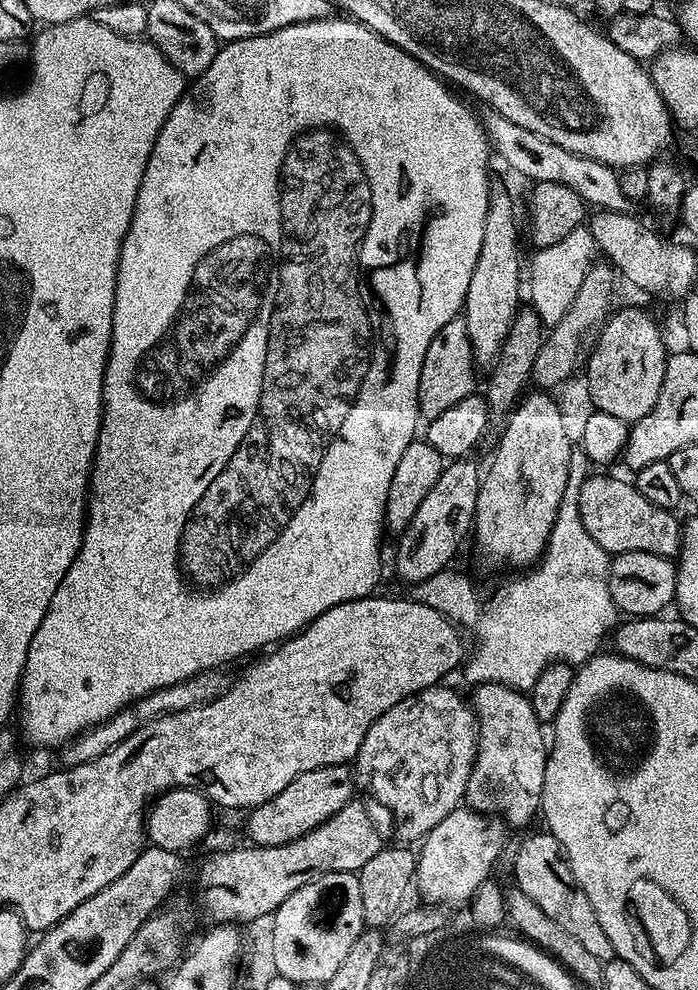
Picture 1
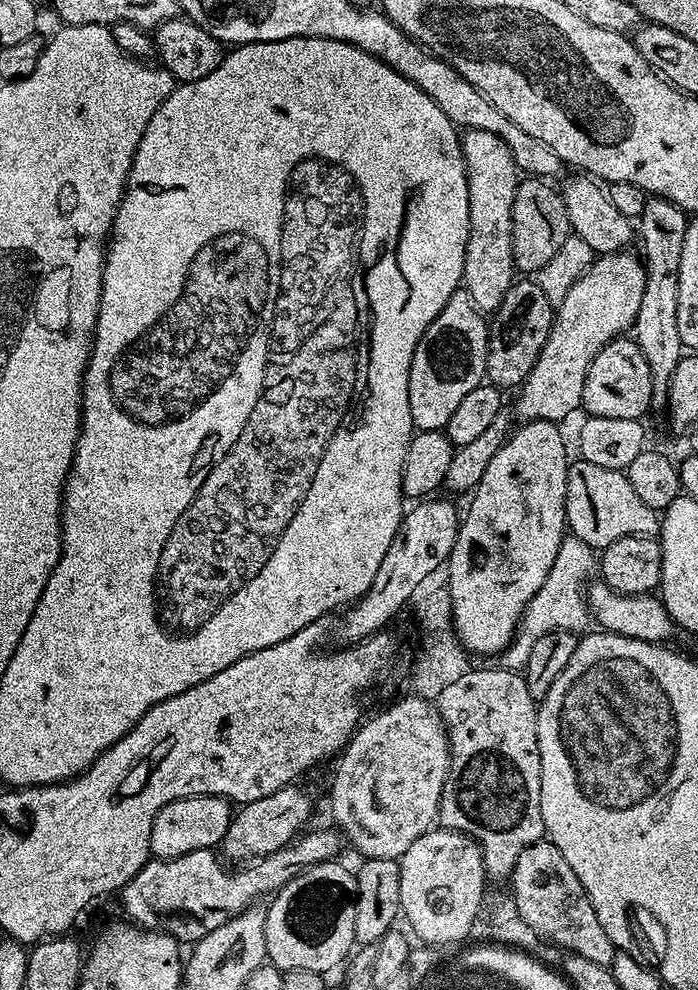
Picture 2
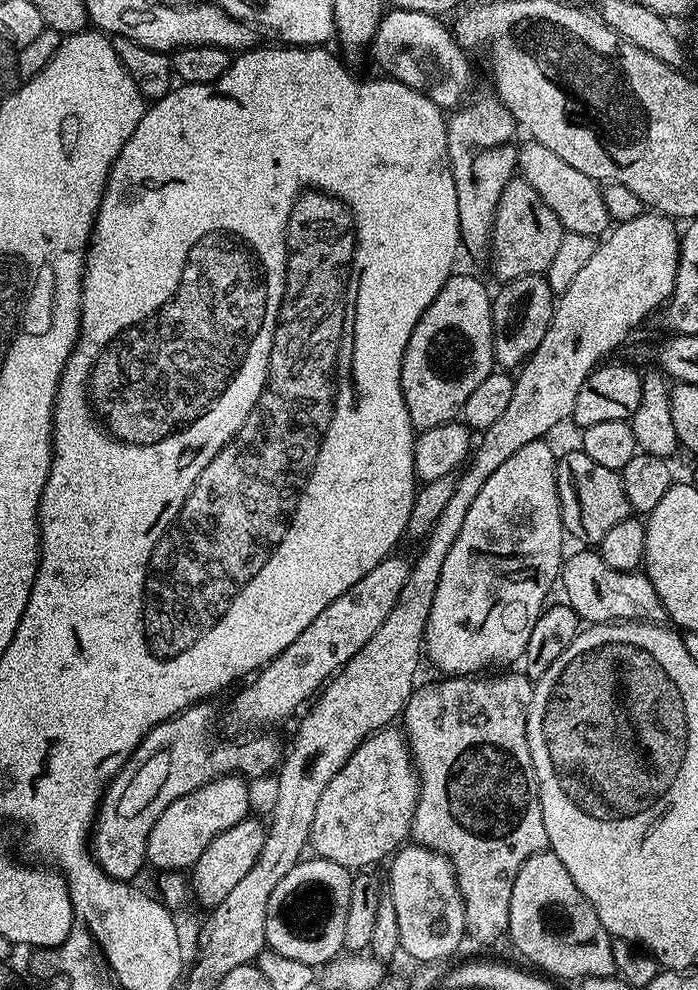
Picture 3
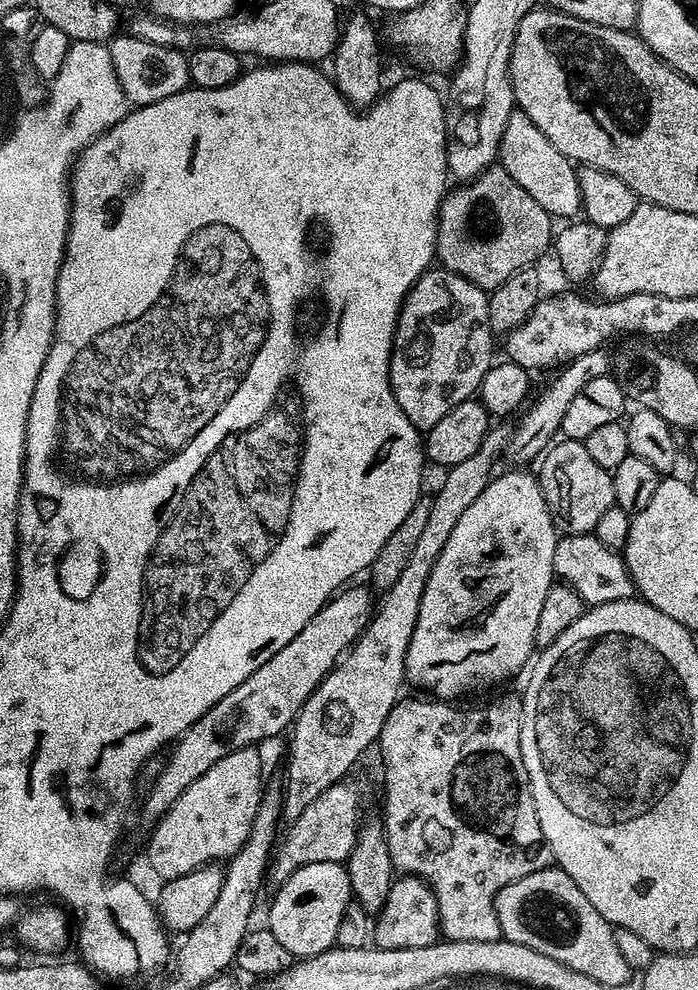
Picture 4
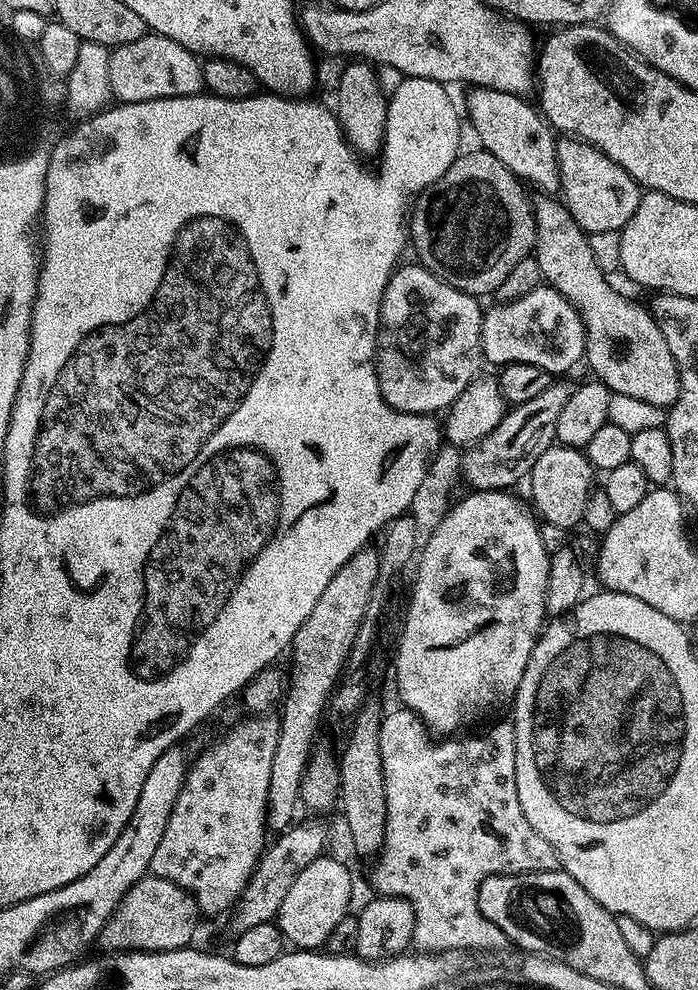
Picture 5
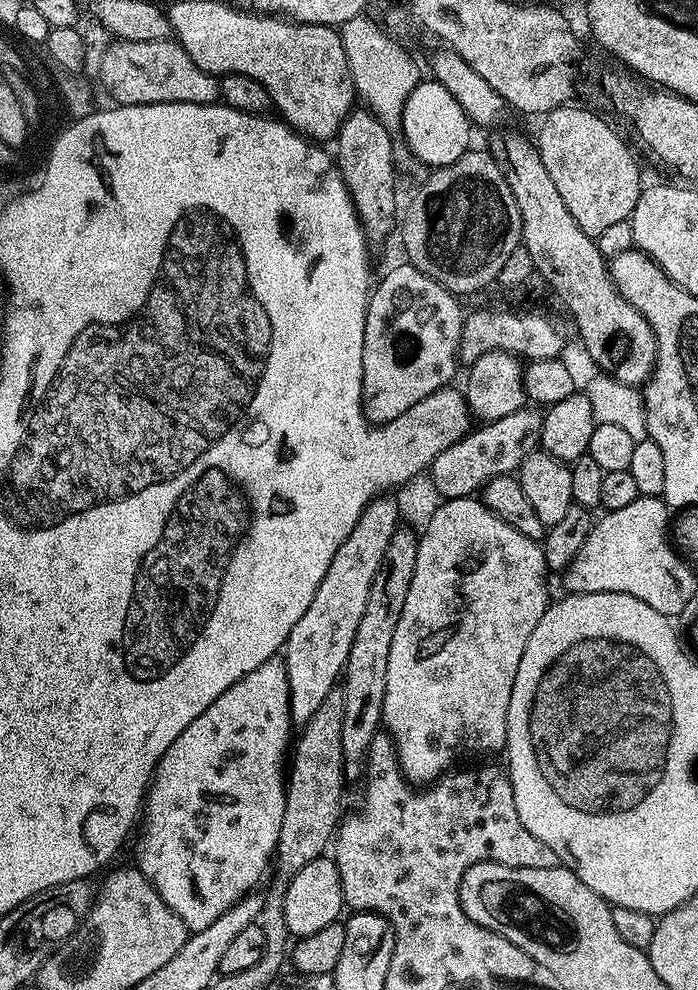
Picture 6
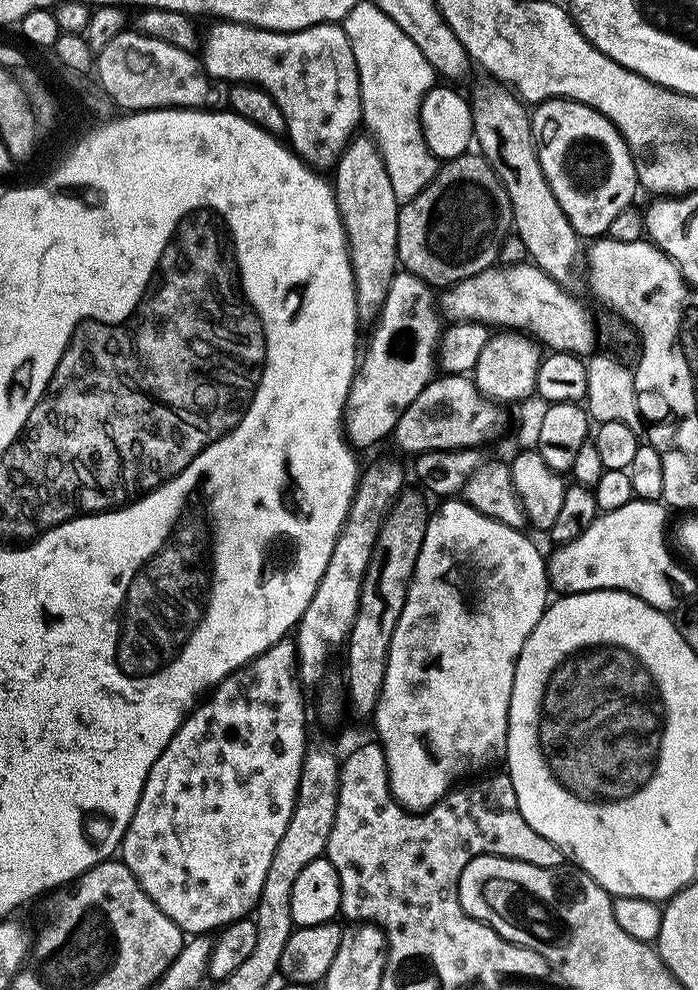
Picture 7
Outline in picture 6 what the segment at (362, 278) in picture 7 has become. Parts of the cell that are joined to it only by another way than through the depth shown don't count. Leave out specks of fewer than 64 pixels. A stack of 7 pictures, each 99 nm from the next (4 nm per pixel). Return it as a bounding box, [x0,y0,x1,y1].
[334,106,396,242]

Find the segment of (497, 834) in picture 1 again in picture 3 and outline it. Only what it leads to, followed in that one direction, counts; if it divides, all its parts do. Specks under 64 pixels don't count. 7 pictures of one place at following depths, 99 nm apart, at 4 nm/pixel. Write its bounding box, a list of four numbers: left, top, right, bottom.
[386,842,466,962]

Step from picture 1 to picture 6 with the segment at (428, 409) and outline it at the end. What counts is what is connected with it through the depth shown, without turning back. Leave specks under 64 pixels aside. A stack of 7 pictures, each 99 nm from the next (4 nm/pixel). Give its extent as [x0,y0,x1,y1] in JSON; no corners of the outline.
[362,262,465,424]

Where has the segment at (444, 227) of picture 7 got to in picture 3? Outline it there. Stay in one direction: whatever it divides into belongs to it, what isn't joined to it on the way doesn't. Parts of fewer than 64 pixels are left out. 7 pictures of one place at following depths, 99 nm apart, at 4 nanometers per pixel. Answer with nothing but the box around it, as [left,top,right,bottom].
[490,178,564,282]

